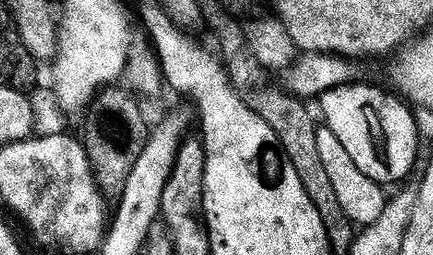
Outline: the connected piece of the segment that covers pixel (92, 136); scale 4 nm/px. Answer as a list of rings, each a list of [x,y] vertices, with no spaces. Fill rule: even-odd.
[[[111,84],[105,85],[93,96],[90,104],[85,109],[84,115],[84,136],[81,135],[80,141],[87,154],[87,162],[91,168],[92,177],[95,180],[96,188],[105,201],[117,201],[122,190],[125,188],[126,178],[129,177],[132,169],[133,157],[138,155],[142,146],[148,140],[150,130],[149,121],[146,122],[140,108],[136,102],[137,97],[125,87]],[[106,116],[116,118],[130,118],[130,152],[124,152],[105,132],[104,120]]]

